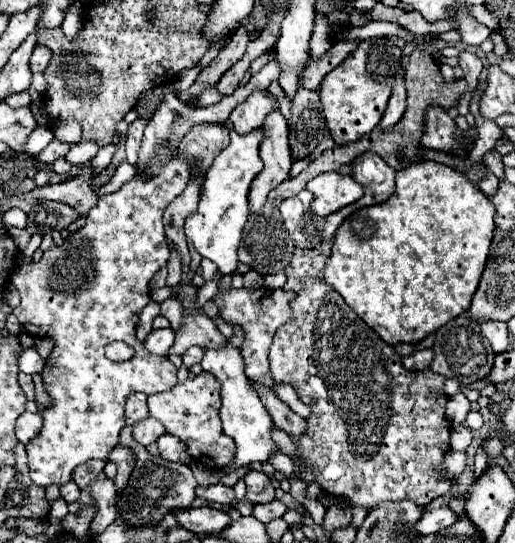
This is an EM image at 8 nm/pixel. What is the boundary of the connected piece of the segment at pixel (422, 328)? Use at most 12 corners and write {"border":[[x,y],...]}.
{"border":[[436,161],[340,225],[324,279],[386,343],[470,307],[492,201]]}

